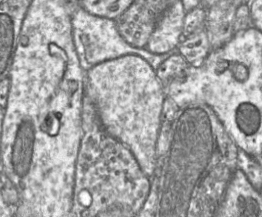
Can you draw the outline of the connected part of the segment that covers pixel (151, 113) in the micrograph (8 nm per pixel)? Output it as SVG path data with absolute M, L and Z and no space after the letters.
M135 54L107 60L86 72L85 93L93 99L106 132L130 149L150 179L156 170L156 143L167 97L156 70Z

